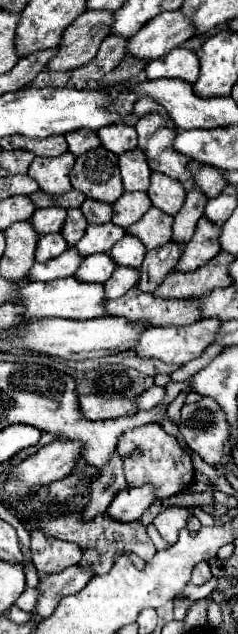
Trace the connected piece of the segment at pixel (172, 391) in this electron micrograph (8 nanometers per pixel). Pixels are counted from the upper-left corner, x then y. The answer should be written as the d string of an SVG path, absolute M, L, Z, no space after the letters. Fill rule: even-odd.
M190 378L188 380L184 380L184 382L170 382L168 386L166 386L166 396L164 396L164 400L160 402L160 406L168 406L182 390L186 390L186 384L190 382Z

